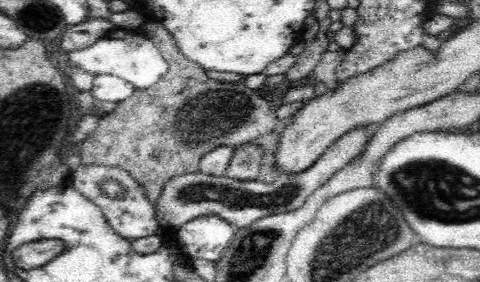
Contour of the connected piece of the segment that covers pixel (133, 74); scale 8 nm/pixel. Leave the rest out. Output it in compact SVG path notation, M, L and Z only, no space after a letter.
M118 27L86 49L69 51L68 60L71 67L83 69L93 77L100 74L116 76L131 83L137 90L145 90L153 86L169 70L168 62L152 40L140 36L140 33L132 29Z

